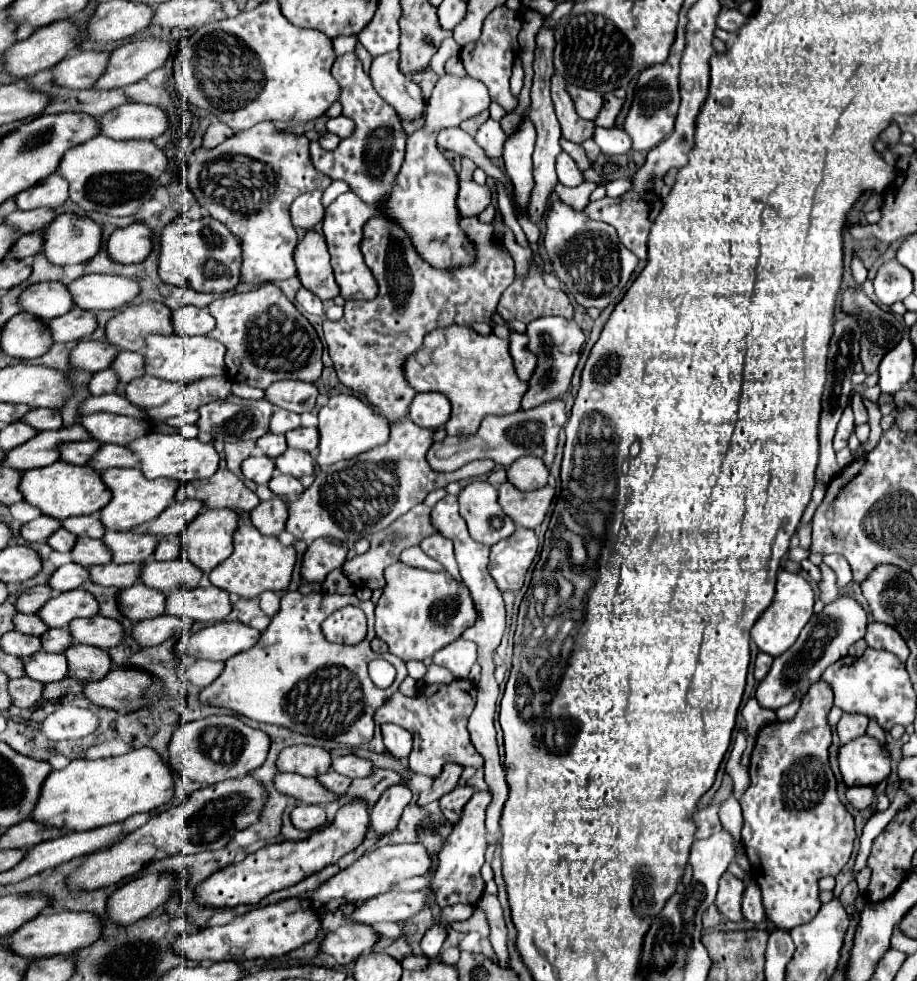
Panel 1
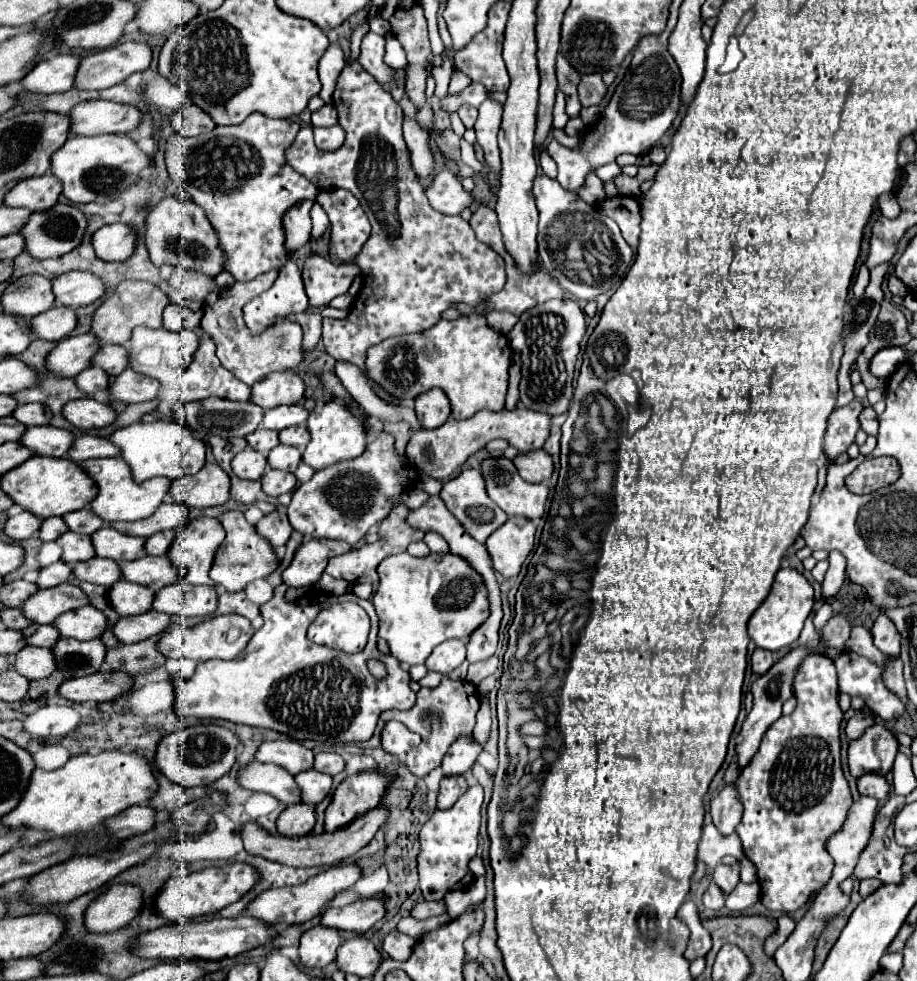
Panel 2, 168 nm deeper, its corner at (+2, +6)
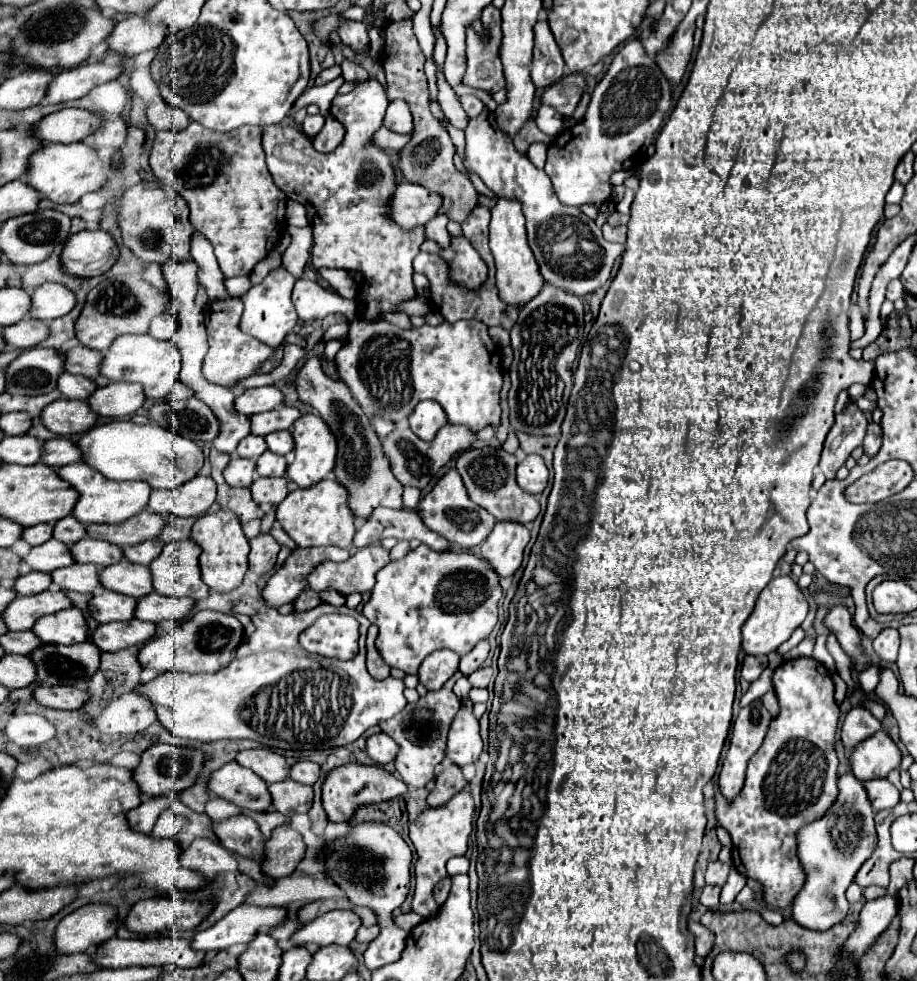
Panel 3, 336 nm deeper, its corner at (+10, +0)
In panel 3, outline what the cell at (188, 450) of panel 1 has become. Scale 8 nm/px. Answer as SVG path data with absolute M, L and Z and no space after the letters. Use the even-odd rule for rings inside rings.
M115 420L99 424L87 430L77 448L83 454L83 462L111 480L143 480L151 488L179 488L193 480L203 468L201 448L187 438L181 438L159 424L135 424L131 420Z

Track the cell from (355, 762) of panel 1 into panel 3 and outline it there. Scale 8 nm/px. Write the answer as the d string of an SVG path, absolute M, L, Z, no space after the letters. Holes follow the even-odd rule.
M307 760L293 764L293 766L291 766L291 772L289 772L289 776L291 776L295 782L307 784L307 786L313 786L313 784L317 782L319 774L321 774L319 764L313 764L313 762L307 762Z

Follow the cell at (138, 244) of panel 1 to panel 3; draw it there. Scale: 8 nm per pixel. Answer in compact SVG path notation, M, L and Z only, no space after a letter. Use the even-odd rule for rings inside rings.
M81 230L73 234L63 248L63 272L69 276L91 278L105 274L119 258L117 244L103 230Z

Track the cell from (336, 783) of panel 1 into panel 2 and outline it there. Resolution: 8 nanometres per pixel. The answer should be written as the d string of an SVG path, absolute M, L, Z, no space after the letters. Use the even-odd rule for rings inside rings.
M315 768L297 774L295 780L301 786L303 802L307 802L307 804L319 804L331 792L331 784L333 784L331 776L317 772Z

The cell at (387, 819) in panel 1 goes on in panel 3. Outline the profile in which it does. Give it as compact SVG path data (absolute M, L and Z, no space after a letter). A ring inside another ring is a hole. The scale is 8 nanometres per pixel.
M235 814L223 822L211 820L211 830L219 838L219 842L231 852L237 852L245 858L253 852L263 854L259 826L247 814Z

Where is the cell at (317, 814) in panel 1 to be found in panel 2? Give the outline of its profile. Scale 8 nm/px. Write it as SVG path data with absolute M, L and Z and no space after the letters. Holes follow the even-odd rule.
M305 802L291 804L281 812L281 816L277 820L277 830L287 838L305 836L313 830L315 816L317 816L315 804L305 804Z

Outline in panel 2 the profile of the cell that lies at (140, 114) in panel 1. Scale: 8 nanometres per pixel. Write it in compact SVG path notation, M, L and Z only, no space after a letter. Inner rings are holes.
M89 100L71 110L71 132L77 136L99 136L99 134L127 134L141 124L141 112L137 106Z

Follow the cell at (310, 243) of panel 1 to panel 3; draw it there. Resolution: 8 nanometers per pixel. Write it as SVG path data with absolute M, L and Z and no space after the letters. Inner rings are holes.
M299 278L293 288L293 304L301 320L317 320L325 318L327 314L339 312L347 320L359 318L355 300L345 300L339 294L333 294L319 286L317 282L311 282L307 278Z

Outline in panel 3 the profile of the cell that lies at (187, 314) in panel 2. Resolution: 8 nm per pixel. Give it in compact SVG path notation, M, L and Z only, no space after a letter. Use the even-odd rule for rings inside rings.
M167 312L167 314L161 314L161 316L155 316L153 318L151 328L149 328L149 334L153 338L159 338L159 340L173 340L177 328L179 328L177 318Z

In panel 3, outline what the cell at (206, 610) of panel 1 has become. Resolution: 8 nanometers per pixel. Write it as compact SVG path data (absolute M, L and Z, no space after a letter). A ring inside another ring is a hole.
M151 592L137 602L135 618L155 624L163 620L183 620L191 608L193 608L191 598L171 598Z

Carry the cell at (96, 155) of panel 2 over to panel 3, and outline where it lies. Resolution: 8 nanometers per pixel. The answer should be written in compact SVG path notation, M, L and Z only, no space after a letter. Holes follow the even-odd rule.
M85 142L43 144L35 154L31 154L27 172L21 180L55 204L73 204L83 194L95 192L103 186L103 182L107 180L107 166L97 158L97 152Z

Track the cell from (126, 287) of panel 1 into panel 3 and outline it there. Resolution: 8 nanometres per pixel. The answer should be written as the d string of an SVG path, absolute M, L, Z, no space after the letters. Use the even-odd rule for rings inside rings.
M47 282L35 288L35 292L31 294L29 316L43 322L51 322L55 318L69 314L73 304L75 304L75 294L71 290L67 290L63 284Z

